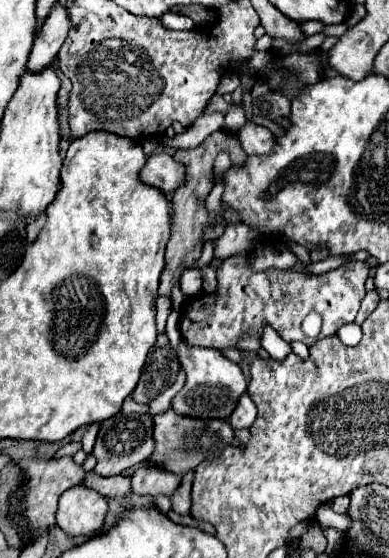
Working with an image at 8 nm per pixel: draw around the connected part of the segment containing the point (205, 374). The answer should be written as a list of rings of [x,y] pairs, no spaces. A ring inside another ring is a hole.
[[[180,341],[178,345],[178,359],[186,373],[186,383],[174,395],[172,409],[178,415],[194,419],[228,419],[240,395],[246,391],[246,377],[242,369],[236,363],[228,361],[218,349],[190,347],[186,341]]]

